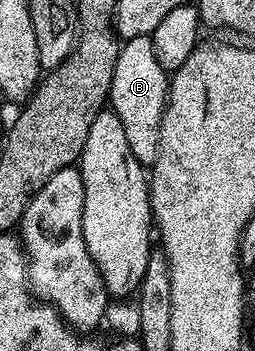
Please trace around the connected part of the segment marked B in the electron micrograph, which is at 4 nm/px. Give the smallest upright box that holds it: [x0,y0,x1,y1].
[107,36,170,166]

